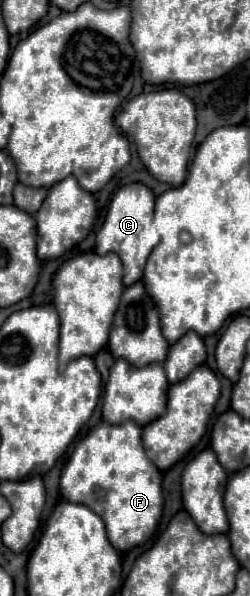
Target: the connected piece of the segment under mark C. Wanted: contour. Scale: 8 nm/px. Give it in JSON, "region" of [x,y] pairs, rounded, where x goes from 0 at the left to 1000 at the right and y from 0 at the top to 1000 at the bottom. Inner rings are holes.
{"region":[[[544,305],[480,315],[440,339],[440,352],[424,359],[408,383],[384,393],[384,423],[400,430],[432,423],[456,423],[480,430],[496,443],[496,480],[520,480],[568,466],[568,450],[608,416],[624,413],[624,399],[600,386],[608,362],[616,362],[616,336],[624,336],[616,326],[576,309]]]}

